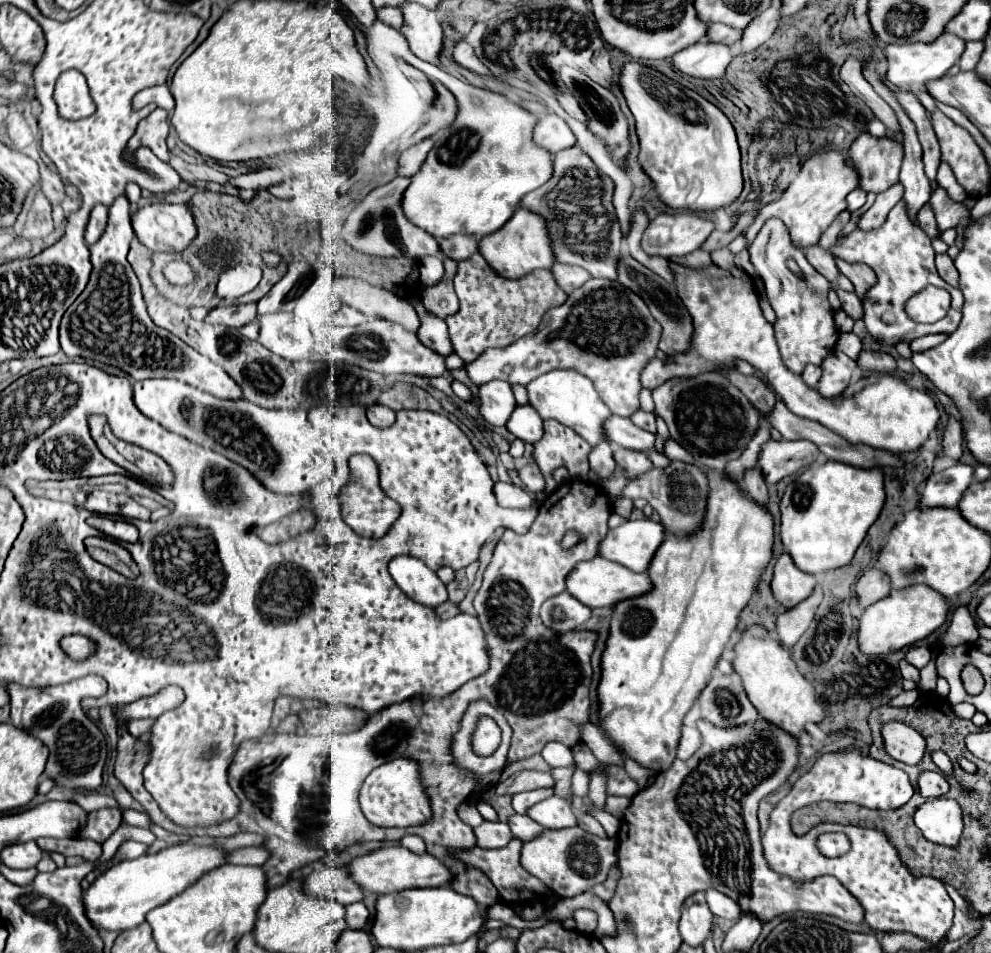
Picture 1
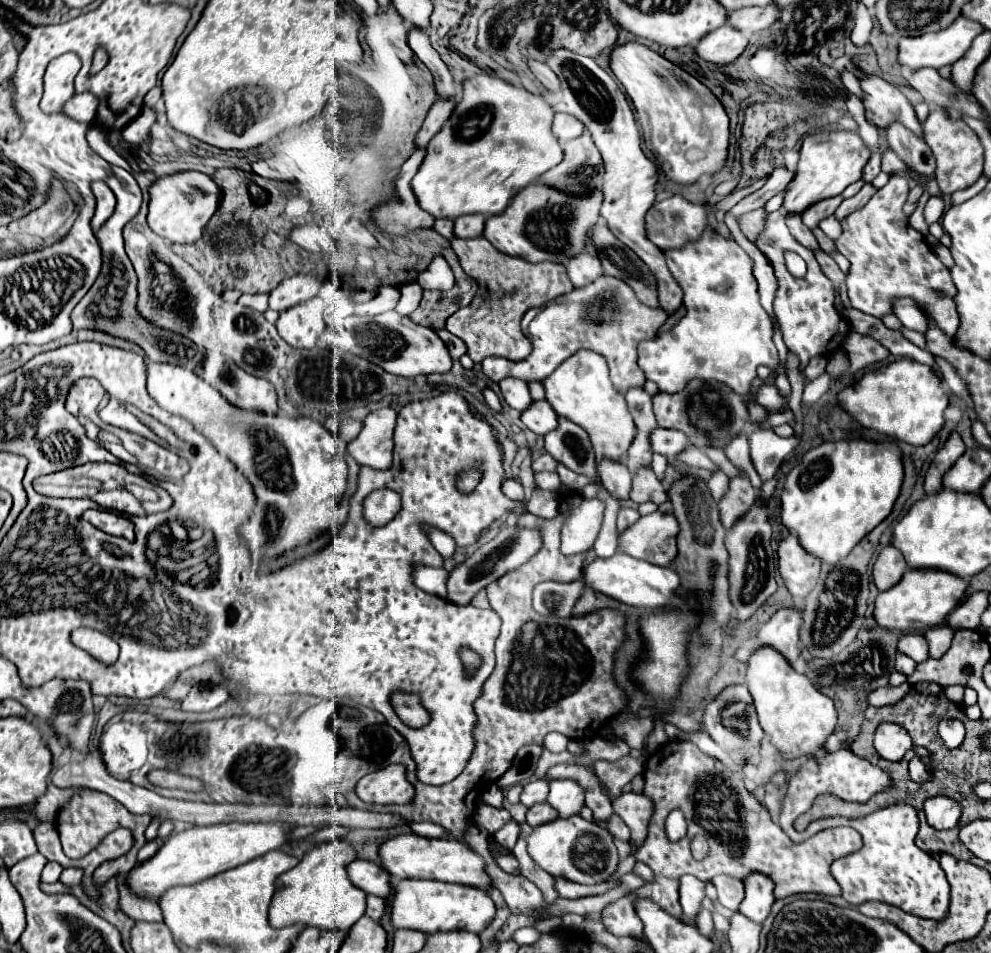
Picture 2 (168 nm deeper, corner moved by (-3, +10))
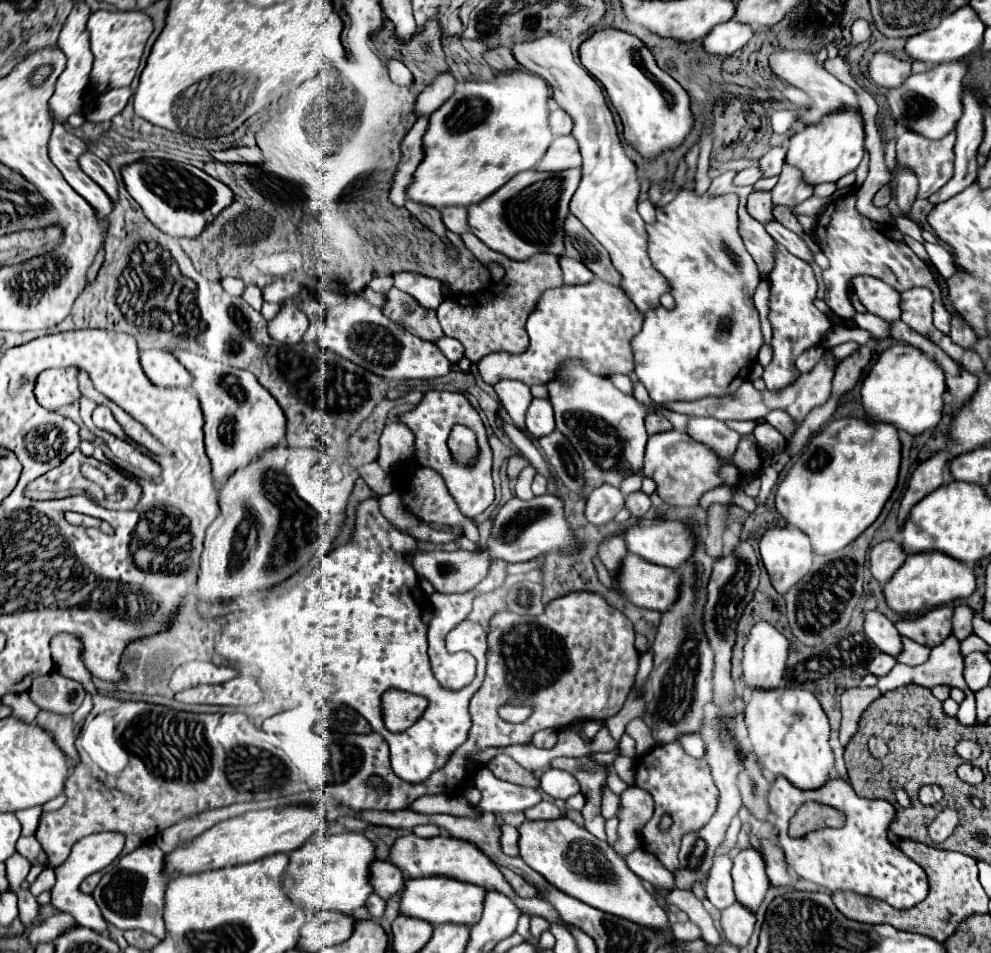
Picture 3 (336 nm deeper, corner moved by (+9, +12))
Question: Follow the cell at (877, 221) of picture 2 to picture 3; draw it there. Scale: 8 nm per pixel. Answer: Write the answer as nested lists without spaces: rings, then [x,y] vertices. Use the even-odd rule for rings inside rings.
[[[855,192],[833,200],[829,204],[829,208],[819,216],[817,228],[815,228],[815,240],[817,240],[819,248],[823,250],[823,254],[831,262],[831,266],[823,272],[823,282],[827,286],[825,302],[839,318],[851,320],[855,316],[855,308],[853,308],[851,294],[849,294],[849,284],[851,284],[853,276],[865,274],[865,276],[873,276],[873,278],[883,280],[885,284],[893,286],[897,292],[905,292],[907,288],[915,288],[915,286],[927,286],[935,296],[933,324],[943,334],[949,334],[949,312],[941,304],[939,286],[935,284],[931,270],[927,268],[925,262],[921,262],[915,256],[915,252],[907,244],[897,242],[891,236],[885,236],[883,226],[865,218],[857,210],[857,194]]]

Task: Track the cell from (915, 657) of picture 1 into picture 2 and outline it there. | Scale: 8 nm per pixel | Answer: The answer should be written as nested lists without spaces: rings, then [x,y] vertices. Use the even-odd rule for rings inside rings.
[[[905,634],[905,636],[901,636],[899,642],[897,642],[897,650],[901,654],[907,654],[909,658],[913,658],[915,662],[925,662],[929,658],[925,638],[921,634]]]

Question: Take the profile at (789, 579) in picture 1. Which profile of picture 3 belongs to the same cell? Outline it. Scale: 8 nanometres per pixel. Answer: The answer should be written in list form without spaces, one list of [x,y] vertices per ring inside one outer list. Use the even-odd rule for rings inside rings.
[[[793,526],[767,530],[759,542],[759,552],[771,584],[779,594],[785,594],[797,584],[797,580],[809,572],[813,562],[807,534]]]

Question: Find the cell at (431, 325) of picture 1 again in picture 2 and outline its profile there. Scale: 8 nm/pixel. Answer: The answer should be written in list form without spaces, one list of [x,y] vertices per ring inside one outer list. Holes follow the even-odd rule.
[[[445,328],[443,330],[437,330],[437,334],[439,334],[439,338],[447,344],[447,348],[449,348],[449,354],[451,354],[451,358],[453,360],[459,360],[465,352],[467,352],[467,346],[465,346],[465,342],[461,340],[461,338],[457,338],[457,336],[453,336],[453,334],[449,334]]]

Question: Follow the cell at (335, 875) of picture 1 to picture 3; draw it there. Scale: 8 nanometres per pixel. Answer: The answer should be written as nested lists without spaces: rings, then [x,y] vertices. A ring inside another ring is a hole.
[[[375,860],[369,866],[369,884],[373,884],[373,892],[379,894],[383,900],[395,896],[403,888],[403,882],[405,882],[403,872],[391,862]]]

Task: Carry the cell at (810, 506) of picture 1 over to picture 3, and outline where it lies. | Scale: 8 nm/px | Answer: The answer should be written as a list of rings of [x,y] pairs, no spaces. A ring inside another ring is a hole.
[[[833,420],[795,456],[791,470],[777,484],[775,508],[787,524],[809,536],[815,554],[833,554],[877,520],[897,484],[899,462],[901,444],[893,424]]]

